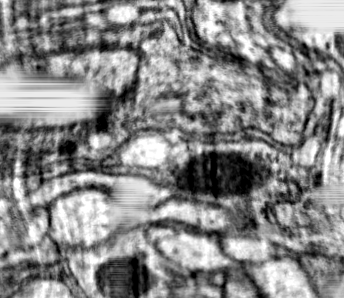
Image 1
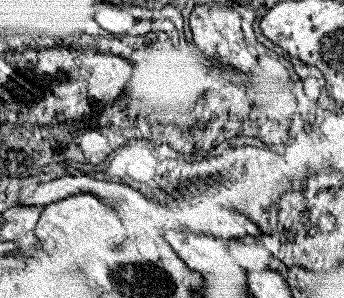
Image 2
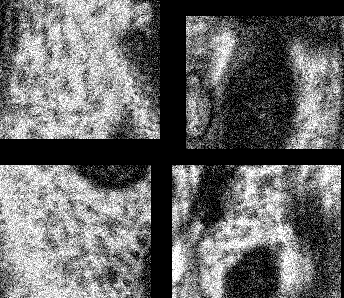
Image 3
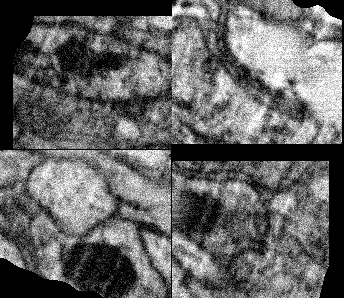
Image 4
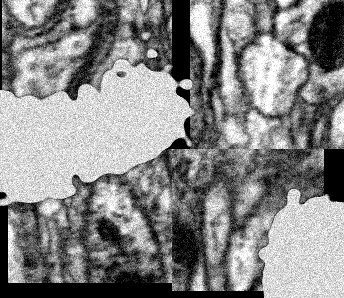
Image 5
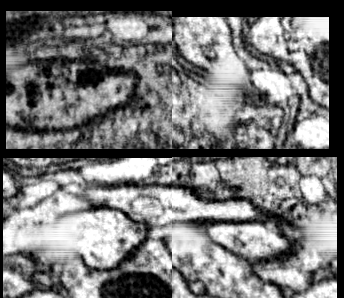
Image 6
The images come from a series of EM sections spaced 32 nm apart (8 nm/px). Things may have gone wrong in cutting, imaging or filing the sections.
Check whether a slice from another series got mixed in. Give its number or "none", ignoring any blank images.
3

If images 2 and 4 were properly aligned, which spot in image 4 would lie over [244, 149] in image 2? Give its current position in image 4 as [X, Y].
[241, 184]

